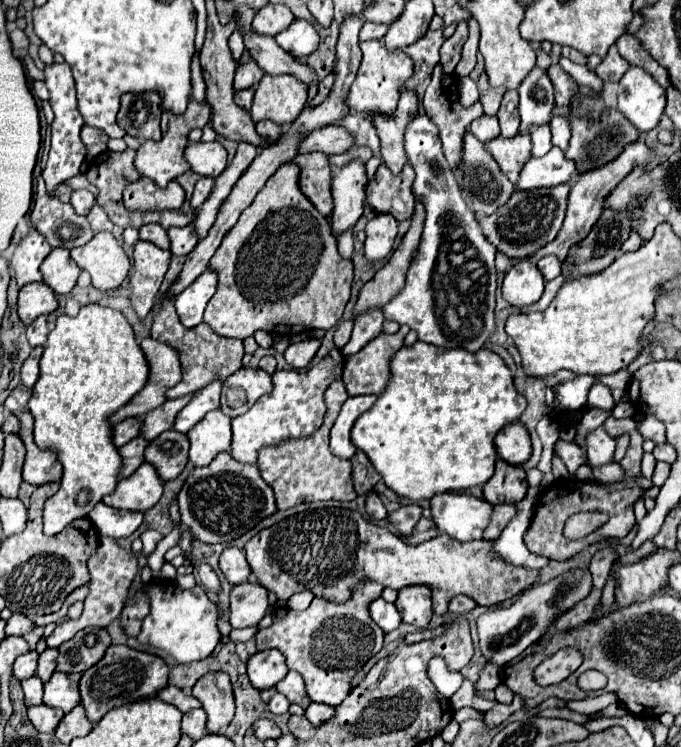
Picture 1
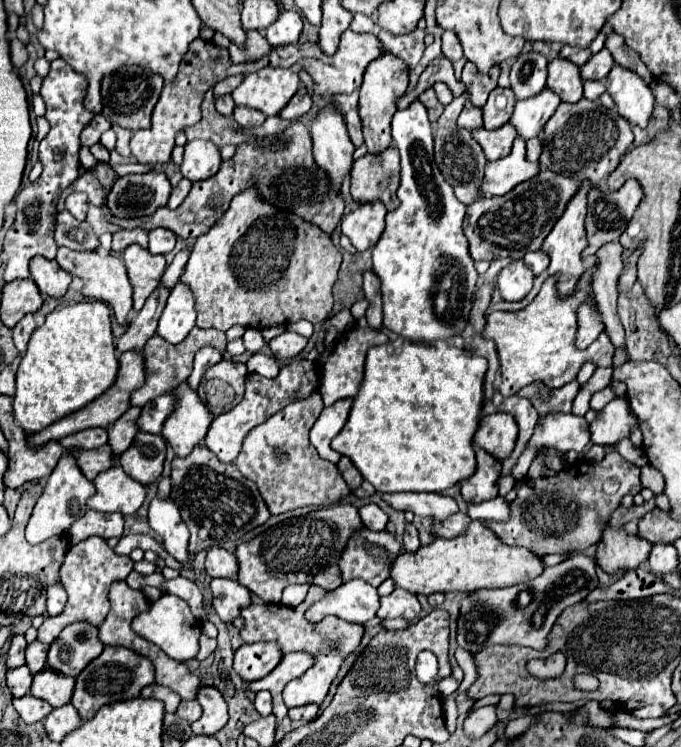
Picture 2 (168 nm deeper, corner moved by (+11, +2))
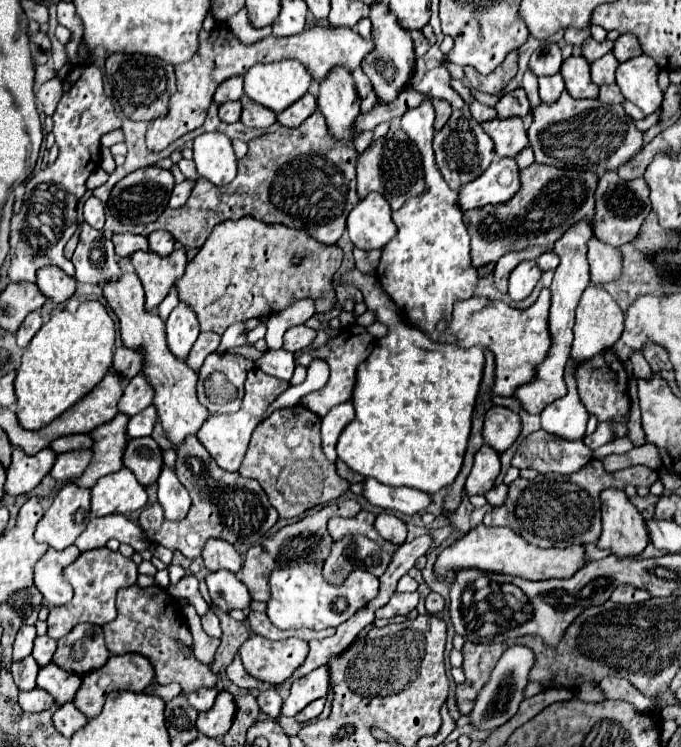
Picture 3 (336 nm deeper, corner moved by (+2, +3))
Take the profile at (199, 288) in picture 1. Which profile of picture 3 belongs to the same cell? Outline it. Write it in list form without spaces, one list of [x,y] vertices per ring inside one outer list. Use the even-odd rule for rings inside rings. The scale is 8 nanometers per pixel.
[[[180,303],[170,313],[170,317],[166,319],[166,333],[168,333],[168,349],[176,357],[184,359],[200,333],[198,317],[190,305]]]

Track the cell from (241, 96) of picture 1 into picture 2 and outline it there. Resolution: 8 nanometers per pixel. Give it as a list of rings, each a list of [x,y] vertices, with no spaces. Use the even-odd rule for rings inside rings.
[[[227,94],[227,96],[219,96],[215,100],[215,110],[221,114],[221,116],[231,116],[233,114],[233,108],[235,108],[235,102],[233,98]]]

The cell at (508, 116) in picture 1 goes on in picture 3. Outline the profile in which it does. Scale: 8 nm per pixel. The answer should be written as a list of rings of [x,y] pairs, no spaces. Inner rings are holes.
[[[514,89],[506,95],[500,97],[500,101],[496,103],[496,111],[498,111],[498,119],[508,119],[508,117],[526,117],[528,115],[528,99],[524,89]]]

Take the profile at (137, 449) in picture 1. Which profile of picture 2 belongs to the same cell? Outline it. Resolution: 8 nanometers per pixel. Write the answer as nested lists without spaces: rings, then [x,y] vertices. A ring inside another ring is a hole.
[[[103,444],[99,448],[93,448],[93,450],[79,450],[77,454],[73,454],[77,458],[77,466],[79,470],[85,474],[85,478],[93,480],[99,472],[107,470],[113,466],[113,454],[111,454],[111,448],[109,444]]]

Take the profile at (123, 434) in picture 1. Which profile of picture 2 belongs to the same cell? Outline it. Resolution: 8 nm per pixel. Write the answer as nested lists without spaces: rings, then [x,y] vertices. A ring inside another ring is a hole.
[[[89,428],[85,432],[67,436],[59,440],[65,450],[91,450],[107,444],[107,430],[105,428]]]

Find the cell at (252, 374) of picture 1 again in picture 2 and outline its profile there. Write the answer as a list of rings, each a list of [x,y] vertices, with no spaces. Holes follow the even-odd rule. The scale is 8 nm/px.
[[[221,360],[213,366],[207,368],[205,378],[219,378],[225,380],[227,384],[233,386],[235,390],[235,402],[239,402],[243,398],[243,390],[245,390],[245,376],[247,376],[247,368],[241,362],[233,362],[233,360]]]

